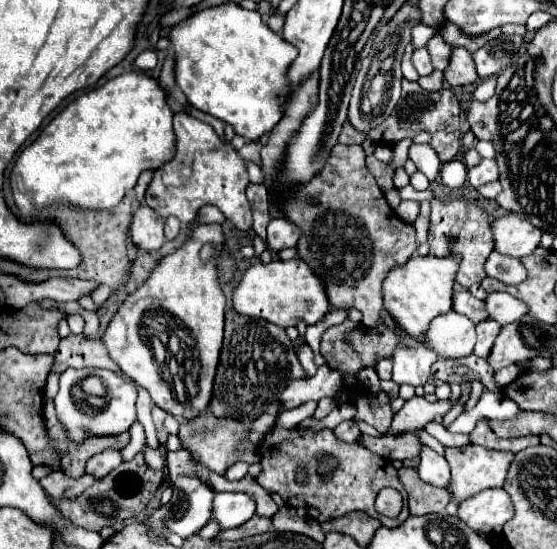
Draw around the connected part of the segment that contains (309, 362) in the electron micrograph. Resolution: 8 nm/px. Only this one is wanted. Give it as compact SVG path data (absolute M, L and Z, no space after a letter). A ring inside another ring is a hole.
M304 345L304 347L298 349L298 359L300 359L300 363L302 363L304 371L306 371L304 377L306 377L306 379L312 377L312 375L316 373L316 365L314 365L314 353L312 353L310 345Z

